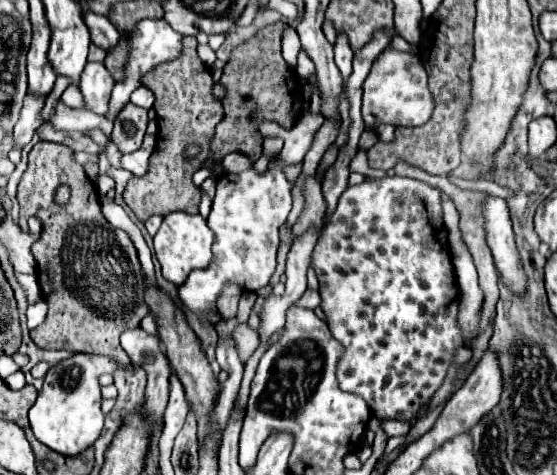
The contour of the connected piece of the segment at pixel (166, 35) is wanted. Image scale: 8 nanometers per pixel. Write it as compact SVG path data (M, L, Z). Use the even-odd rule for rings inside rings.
M144 19L144 21L140 21L138 23L138 27L136 27L136 31L130 35L130 59L128 59L128 63L126 63L126 69L128 69L128 77L124 79L124 81L120 81L120 83L116 83L114 85L114 91L112 91L112 97L110 97L110 101L108 101L108 113L106 113L106 117L108 119L116 119L118 117L118 113L128 105L128 99L130 99L130 93L136 89L136 87L140 87L140 77L146 73L146 71L150 71L150 69L154 69L156 65L160 65L160 63L164 63L164 61L170 61L170 59L176 59L178 55L180 55L180 47L182 47L182 35L178 35L168 23L164 23L164 19L162 21L150 21L150 19Z

